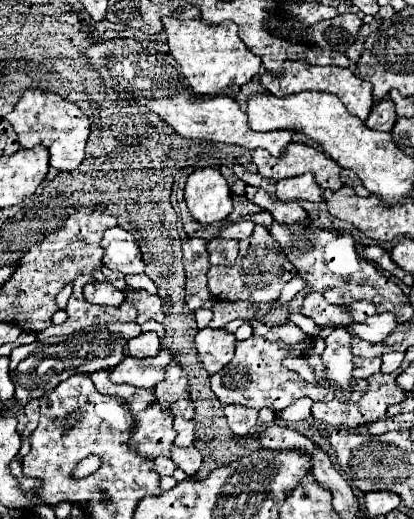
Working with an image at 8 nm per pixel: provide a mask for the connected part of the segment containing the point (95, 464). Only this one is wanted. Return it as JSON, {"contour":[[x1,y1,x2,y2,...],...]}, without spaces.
{"contour":[[92,455,92,457,86,457,86,459,76,467,74,475,76,475,76,477,86,477,86,475,94,473,94,469,98,469,98,467,100,467,100,459]]}

